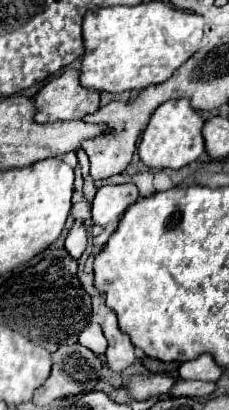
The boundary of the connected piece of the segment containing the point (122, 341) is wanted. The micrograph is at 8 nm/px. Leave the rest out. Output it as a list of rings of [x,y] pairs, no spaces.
[[[113,310],[107,312],[107,316],[105,316],[101,328],[103,328],[105,338],[109,340],[109,348],[107,348],[107,352],[105,352],[109,366],[111,366],[113,370],[117,370],[117,372],[125,370],[125,368],[135,360],[135,348],[133,348],[129,336],[119,330],[117,318],[115,318],[115,312],[113,312]]]

